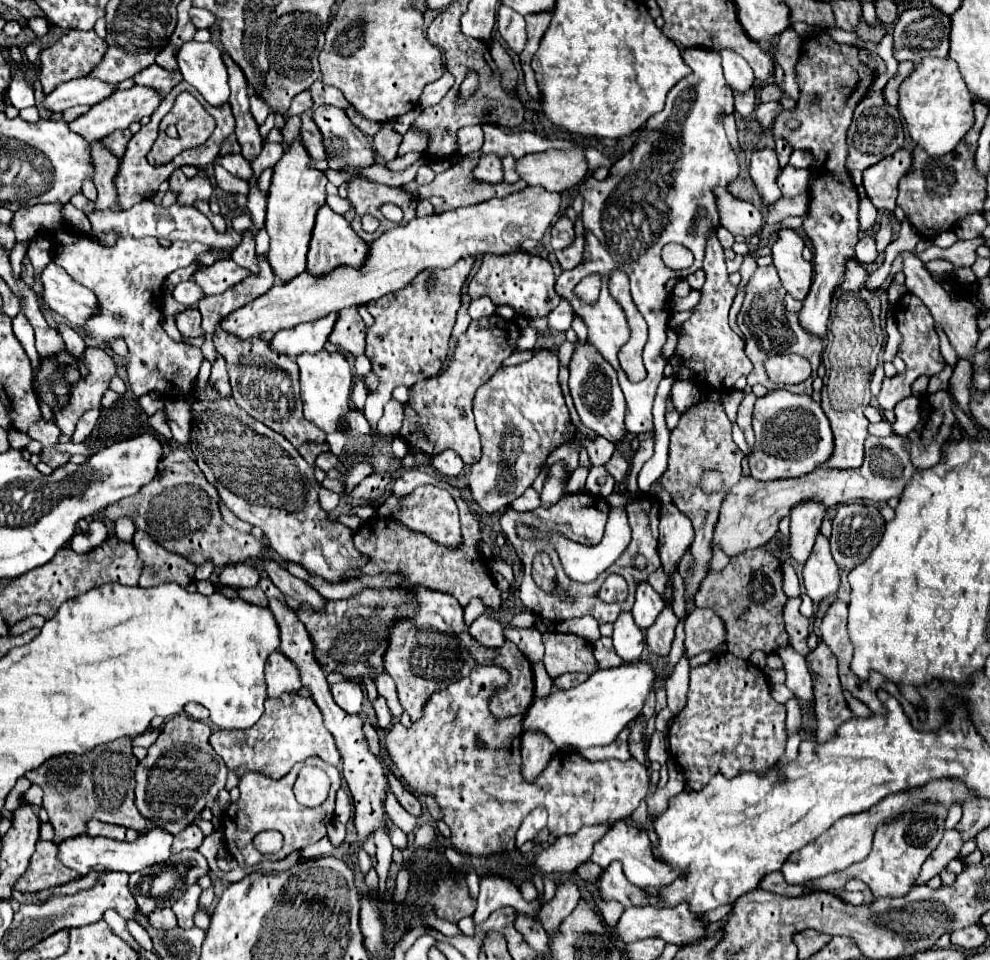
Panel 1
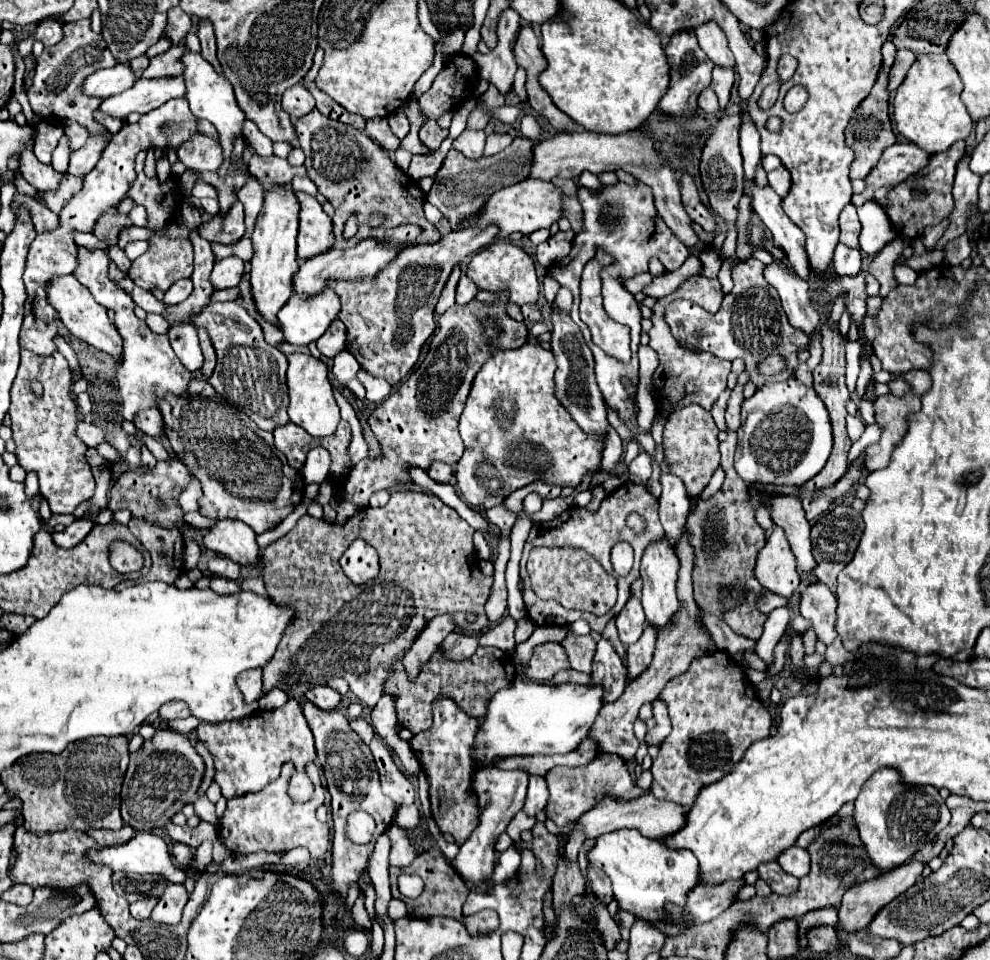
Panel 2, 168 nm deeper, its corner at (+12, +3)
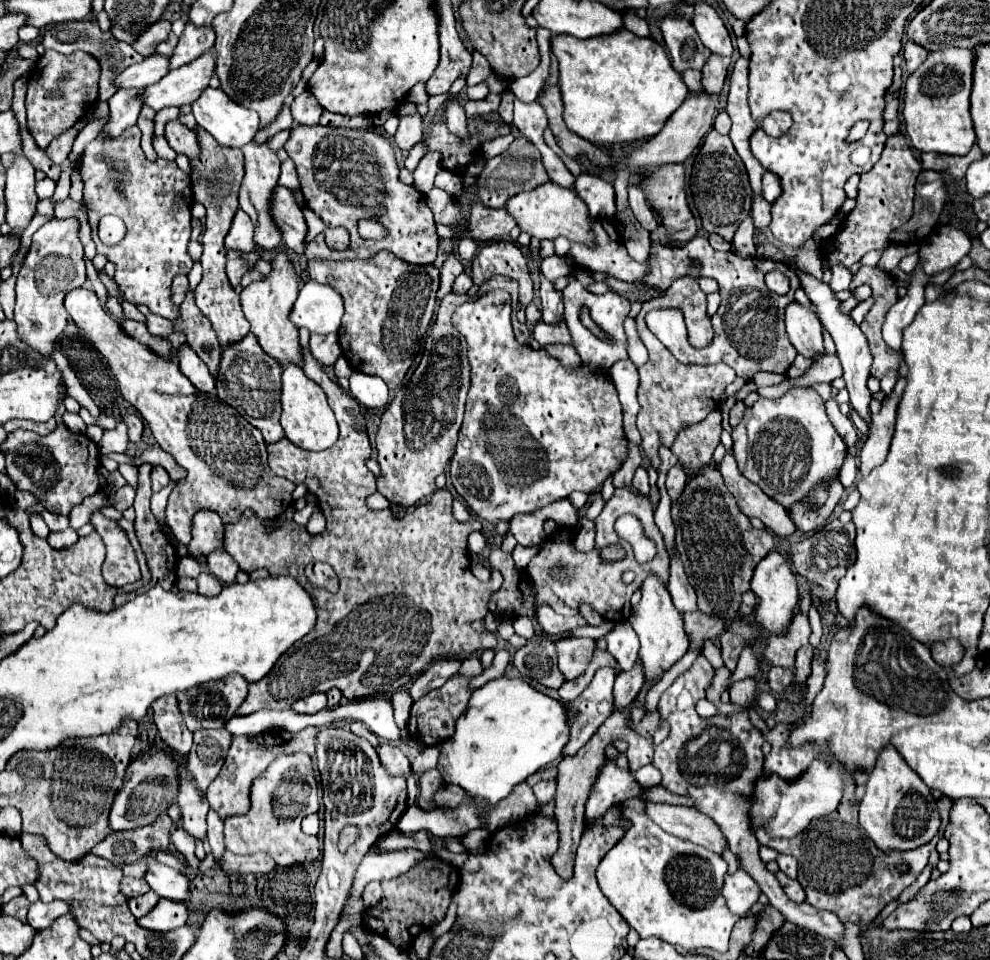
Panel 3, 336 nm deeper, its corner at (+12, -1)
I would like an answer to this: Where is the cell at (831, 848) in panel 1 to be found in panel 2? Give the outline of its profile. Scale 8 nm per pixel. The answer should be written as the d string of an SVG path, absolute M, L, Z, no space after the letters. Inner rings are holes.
M789 847L787 851L783 851L777 859L777 863L783 867L783 871L787 875L793 875L793 877L805 877L809 873L809 867L811 867L811 855L807 849L803 847Z

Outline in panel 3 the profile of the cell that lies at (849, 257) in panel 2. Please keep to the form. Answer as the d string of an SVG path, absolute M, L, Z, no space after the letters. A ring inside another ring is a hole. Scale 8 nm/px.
M833 267L831 273L833 273L833 277L831 277L829 287L833 291L845 291L845 289L849 289L849 279L853 275L851 275L851 271L847 267Z

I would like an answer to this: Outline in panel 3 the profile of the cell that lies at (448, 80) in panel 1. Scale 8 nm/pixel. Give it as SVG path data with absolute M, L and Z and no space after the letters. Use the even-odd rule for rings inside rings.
M417 83L415 87L411 87L409 89L409 93L407 93L407 101L411 101L411 103L427 103L427 93L425 93L425 85L423 83Z

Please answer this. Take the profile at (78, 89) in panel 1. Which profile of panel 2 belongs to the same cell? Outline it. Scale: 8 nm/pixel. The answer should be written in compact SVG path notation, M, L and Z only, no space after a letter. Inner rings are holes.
M117 63L113 69L101 69L89 77L85 77L81 91L89 97L103 97L105 99L105 97L125 91L133 83L135 83L135 77L133 77L131 67Z

